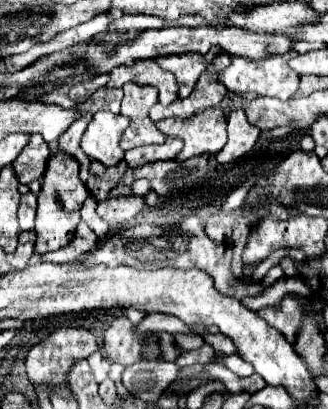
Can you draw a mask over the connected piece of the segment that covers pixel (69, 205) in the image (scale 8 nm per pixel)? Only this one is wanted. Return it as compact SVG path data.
M54 151L50 155L46 173L42 177L42 189L38 193L38 213L36 213L36 253L46 253L46 251L56 251L64 247L72 235L74 229L80 221L80 207L84 199L88 197L86 185L78 177L80 165L74 157L70 157L64 151Z

